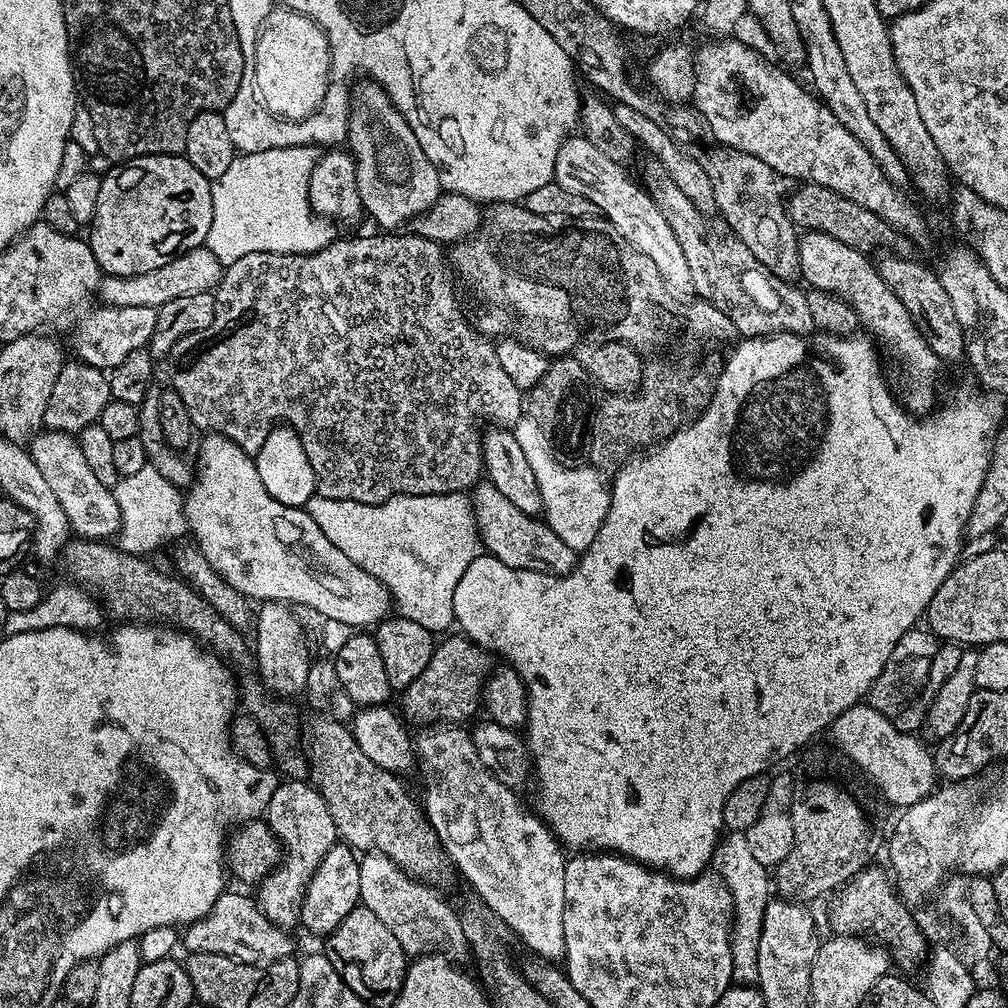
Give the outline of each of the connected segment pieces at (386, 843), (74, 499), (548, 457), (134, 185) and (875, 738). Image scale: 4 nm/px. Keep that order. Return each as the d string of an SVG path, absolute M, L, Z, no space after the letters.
M320 718L317 724L312 724L303 733L302 746L312 752L316 751L316 765L310 768L311 783L322 794L326 806L330 806L330 818L334 818L336 835L343 843L353 850L363 850L365 853L377 852L386 854L386 858L393 860L396 865L406 874L410 874L416 880L424 884L440 886L443 880L454 876L454 865L444 853L444 847L440 845L438 834L430 826L428 817L419 803L416 804L408 797L397 773L382 770L356 745L356 738L352 735L349 725L331 718Z
M40 430L31 437L30 444L31 458L38 470L42 470L42 478L46 478L58 502L62 502L62 510L66 510L66 518L73 533L85 540L101 542L115 537L120 530L120 511L115 491L102 486L102 482L98 482L97 476L90 471L90 466L82 455L79 439L67 432Z
M531 414L521 415L520 420L514 426L518 447L530 462L530 470L534 470L534 478L538 481L538 494L542 494L542 516L577 554L582 554L598 538L598 530L602 530L602 522L608 513L610 506L610 488L605 477L597 469L591 466L576 468L580 466L569 466L565 461L553 452L542 426Z
M181 154L179 156L139 156L133 160L126 160L117 163L108 173L103 173L98 190L98 210L94 210L94 218L90 225L92 233L86 236L86 244L90 249L90 256L94 261L95 267L99 269L104 276L137 276L138 274L147 274L149 270L158 270L158 266L166 266L174 258L186 254L190 250L201 247L207 241L210 234L210 222L214 218L214 202L212 201L213 181L206 178L206 174L194 170L194 166L188 160L188 157Z
M867 702L850 706L830 725L832 744L868 775L868 780L896 807L903 810L926 798L937 787L938 773L933 753L915 735L896 729L895 719L874 710Z

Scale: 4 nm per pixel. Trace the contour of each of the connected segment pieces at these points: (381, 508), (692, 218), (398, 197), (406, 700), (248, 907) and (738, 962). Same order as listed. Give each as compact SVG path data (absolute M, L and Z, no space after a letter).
M447 492L437 496L392 496L381 504L314 495L308 499L306 511L314 522L318 522L318 530L322 530L322 534L326 534L326 538L330 538L330 542L338 546L346 558L350 558L350 562L362 566L362 570L374 574L378 582L387 586L399 615L418 622L418 626L426 626L426 630L433 634L447 633L447 628L453 627L456 619L454 590L458 586L458 578L466 574L466 566L470 566L470 562L474 562L482 552L476 515L471 499L464 492Z
M658 163L650 164L644 172L643 183L652 195L652 202L662 212L662 218L666 218L670 224L678 246L682 248L686 266L690 268L692 292L700 295L697 297L703 303L713 304L722 310L722 314L734 322L741 337L770 336L773 332L789 332L795 336L811 333L814 325L805 289L795 288L797 285L793 281L770 274L770 270L766 270L766 266L762 266L762 262L750 254L750 250L737 236L708 232L706 216L665 175Z
M375 82L368 83L357 83L351 89L346 148L356 162L361 209L380 227L377 229L400 230L440 197L440 179L438 170L426 158L422 146L418 146L414 130L410 130L385 88Z
M463 634L455 635L449 635L444 638L449 638L449 640L441 639L437 643L426 670L422 670L422 674L418 674L418 678L414 678L414 682L410 682L410 686L403 689L401 696L404 697L400 700L401 706L404 707L403 715L409 721L412 719L414 723L420 724L419 726L460 726L468 722L464 720L470 719L476 711L481 711L484 682L489 673L493 671L494 665L488 661L491 660L489 653L479 648L474 641Z
M225 890L218 902L214 902L210 914L183 929L182 944L188 947L189 953L222 954L231 960L241 960L243 964L263 966L293 955L292 940L288 936L291 935L285 929L268 921L251 895L243 896L240 892Z
M728 832L721 837L712 855L711 867L713 873L723 881L731 896L732 979L740 986L755 985L758 978L758 940L761 938L762 914L765 912L772 892L769 869L762 866L758 858L751 853L745 832Z

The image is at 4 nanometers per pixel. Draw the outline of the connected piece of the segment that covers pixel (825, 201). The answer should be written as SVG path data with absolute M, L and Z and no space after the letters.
M797 183L792 197L787 197L788 217L800 230L811 230L830 234L830 238L838 238L838 242L846 242L854 250L868 250L868 240L872 240L872 250L876 250L876 240L884 240L884 236L892 236L892 228L885 220L878 218L870 210L850 202L850 198L842 198L834 194L834 190L826 190L826 186Z

